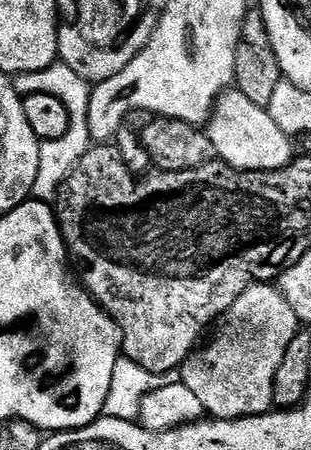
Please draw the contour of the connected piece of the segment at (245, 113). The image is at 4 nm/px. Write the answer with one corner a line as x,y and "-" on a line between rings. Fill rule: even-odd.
240,90
224,91
213,107
206,124
206,133
214,144
217,157
235,170
277,170
294,157
293,141
275,124
265,107
254,104

